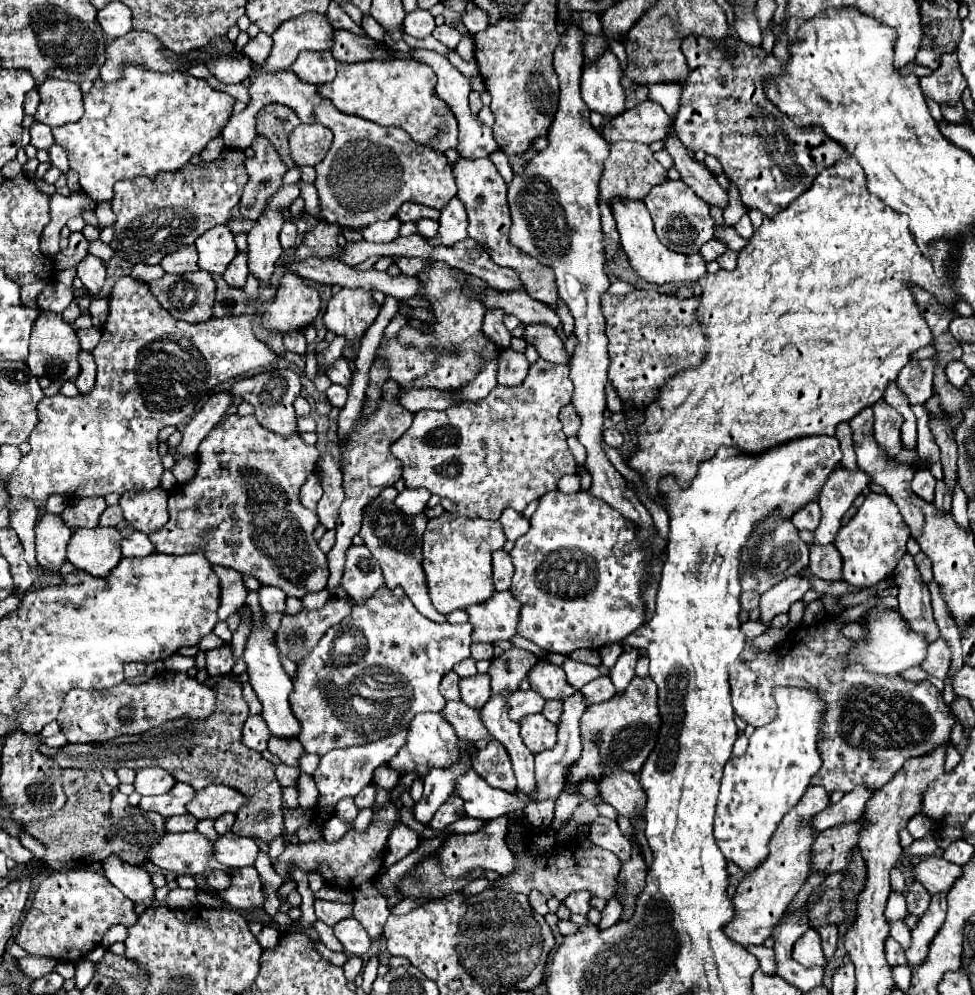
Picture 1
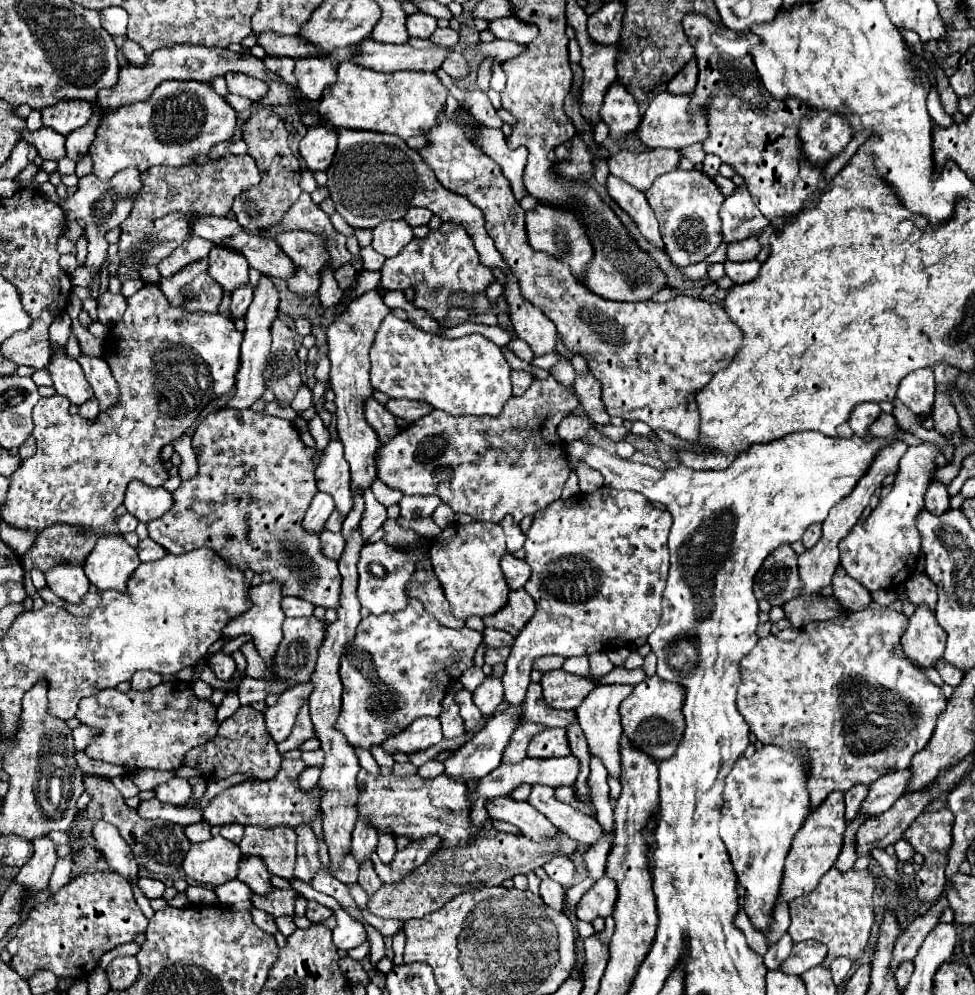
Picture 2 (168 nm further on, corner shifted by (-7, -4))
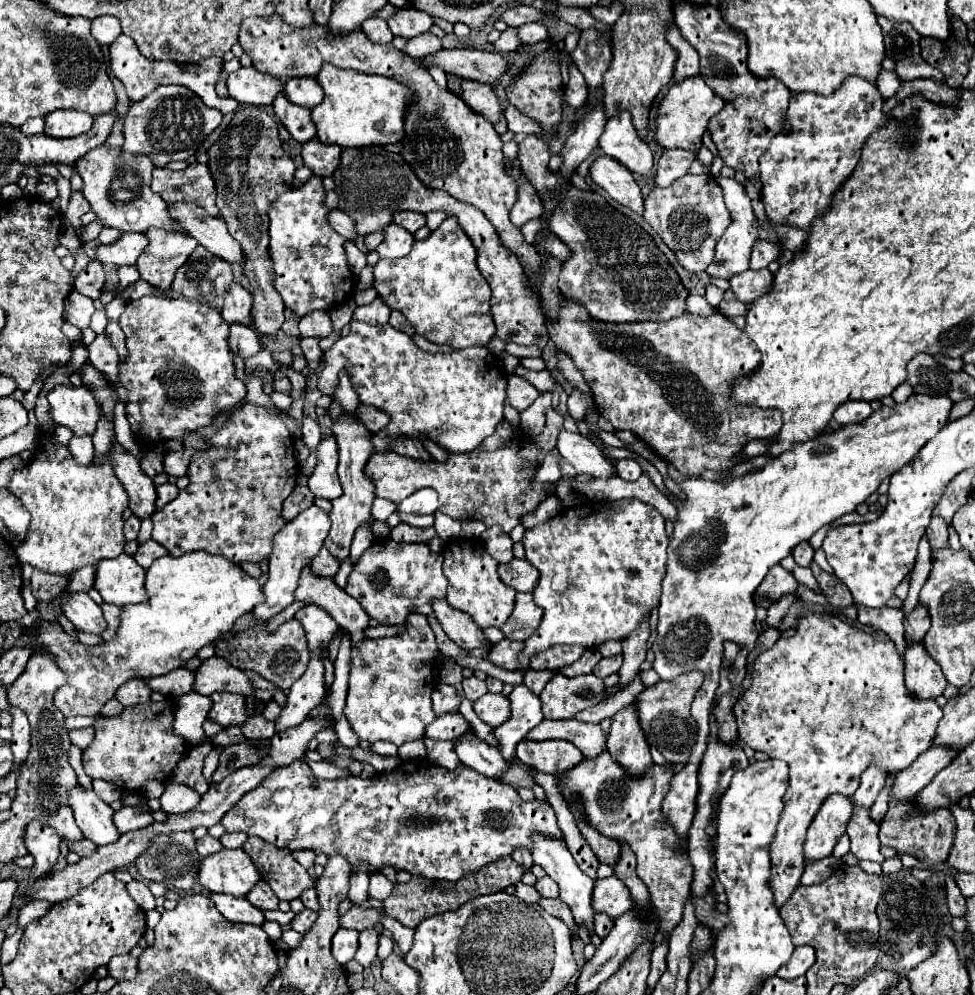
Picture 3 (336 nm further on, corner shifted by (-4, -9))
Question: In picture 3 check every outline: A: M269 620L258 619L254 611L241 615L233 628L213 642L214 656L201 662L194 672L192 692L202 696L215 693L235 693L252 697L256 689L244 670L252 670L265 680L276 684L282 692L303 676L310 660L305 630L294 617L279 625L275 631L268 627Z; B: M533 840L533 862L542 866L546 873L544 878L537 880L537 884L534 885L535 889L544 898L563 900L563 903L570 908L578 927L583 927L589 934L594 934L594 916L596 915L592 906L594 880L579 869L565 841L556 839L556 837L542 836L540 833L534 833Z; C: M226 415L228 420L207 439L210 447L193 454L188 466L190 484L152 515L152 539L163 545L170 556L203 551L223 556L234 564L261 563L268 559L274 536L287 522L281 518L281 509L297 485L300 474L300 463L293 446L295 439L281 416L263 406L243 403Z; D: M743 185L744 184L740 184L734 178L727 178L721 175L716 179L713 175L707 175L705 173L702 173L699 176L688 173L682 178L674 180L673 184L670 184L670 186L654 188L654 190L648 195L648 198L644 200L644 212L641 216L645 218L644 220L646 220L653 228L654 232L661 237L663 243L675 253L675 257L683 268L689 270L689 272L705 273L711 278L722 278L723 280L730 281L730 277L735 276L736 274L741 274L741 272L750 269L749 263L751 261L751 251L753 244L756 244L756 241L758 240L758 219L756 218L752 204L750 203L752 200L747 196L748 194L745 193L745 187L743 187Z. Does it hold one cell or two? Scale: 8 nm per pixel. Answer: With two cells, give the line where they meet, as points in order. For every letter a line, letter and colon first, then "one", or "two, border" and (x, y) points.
A: two, border (214, 654), (216, 657), (222, 657), (233, 666), (243, 670)
B: two, border (546, 875), (557, 884), (558, 897)
C: one
D: two, border (717, 179), (731, 219), (714, 245), (714, 253), (705, 272)

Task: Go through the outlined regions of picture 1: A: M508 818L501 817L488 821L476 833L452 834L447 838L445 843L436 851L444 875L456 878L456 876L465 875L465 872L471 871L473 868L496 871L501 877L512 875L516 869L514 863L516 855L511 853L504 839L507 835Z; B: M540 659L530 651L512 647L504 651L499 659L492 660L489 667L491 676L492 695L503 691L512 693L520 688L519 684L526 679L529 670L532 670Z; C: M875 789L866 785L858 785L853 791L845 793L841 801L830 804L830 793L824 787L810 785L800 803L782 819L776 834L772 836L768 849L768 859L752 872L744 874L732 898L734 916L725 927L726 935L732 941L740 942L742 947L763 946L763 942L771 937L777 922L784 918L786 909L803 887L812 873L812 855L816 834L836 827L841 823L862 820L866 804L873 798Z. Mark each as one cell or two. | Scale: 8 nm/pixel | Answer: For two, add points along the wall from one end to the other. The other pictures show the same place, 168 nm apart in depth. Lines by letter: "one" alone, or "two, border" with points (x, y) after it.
A: one
B: one
C: two, border (829, 803), (813, 818), (813, 827), (817, 832)

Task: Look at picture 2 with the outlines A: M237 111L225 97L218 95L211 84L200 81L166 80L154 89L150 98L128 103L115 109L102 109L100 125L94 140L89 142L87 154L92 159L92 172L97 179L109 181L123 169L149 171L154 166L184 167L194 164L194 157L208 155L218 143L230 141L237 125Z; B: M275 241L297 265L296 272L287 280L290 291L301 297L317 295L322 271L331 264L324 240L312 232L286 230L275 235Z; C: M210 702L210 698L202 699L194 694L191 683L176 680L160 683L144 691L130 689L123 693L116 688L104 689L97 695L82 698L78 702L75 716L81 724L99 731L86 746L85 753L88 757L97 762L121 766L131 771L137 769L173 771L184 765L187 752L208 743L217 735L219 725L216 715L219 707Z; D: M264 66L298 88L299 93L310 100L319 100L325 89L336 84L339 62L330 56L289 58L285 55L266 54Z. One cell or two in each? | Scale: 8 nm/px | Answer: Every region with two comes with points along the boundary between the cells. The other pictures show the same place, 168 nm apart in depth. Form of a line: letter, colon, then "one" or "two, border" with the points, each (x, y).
A: one
B: one
C: one
D: two, border (295, 58), (292, 71), (297, 86)

